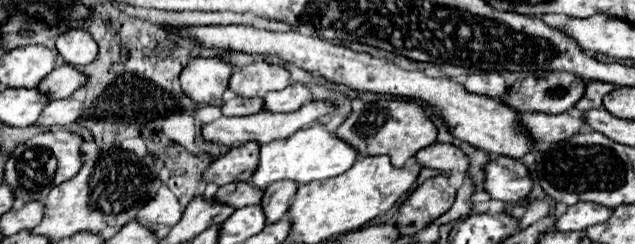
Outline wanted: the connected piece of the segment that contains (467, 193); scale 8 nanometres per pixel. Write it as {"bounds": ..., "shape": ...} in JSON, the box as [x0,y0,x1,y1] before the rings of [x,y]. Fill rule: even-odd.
{"bounds":[432,176,476,226],"shape":[[[466,176],[466,178],[464,178],[464,184],[458,188],[458,194],[456,194],[456,200],[454,200],[452,208],[450,208],[444,216],[440,216],[436,222],[432,222],[432,224],[442,226],[442,224],[450,224],[450,222],[454,222],[454,220],[460,220],[460,218],[470,216],[474,192],[476,192],[476,184],[472,182],[470,176]]]}

